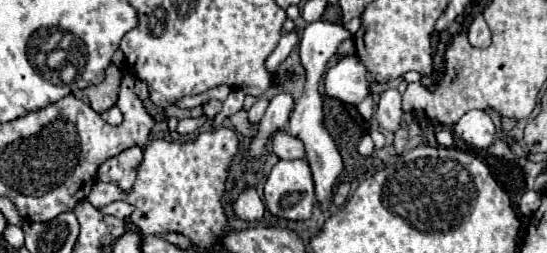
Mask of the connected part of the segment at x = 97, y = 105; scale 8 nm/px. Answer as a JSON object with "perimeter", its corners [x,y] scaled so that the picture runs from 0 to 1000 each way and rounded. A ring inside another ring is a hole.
{"perimeter":[[[203,253],[192,285],[192,316],[177,340],[163,340],[152,356],[155,395],[163,403],[163,419],[188,451],[196,443],[203,419],[210,419],[214,403],[214,372],[218,372],[218,332],[221,332],[221,285],[210,253]]]}

